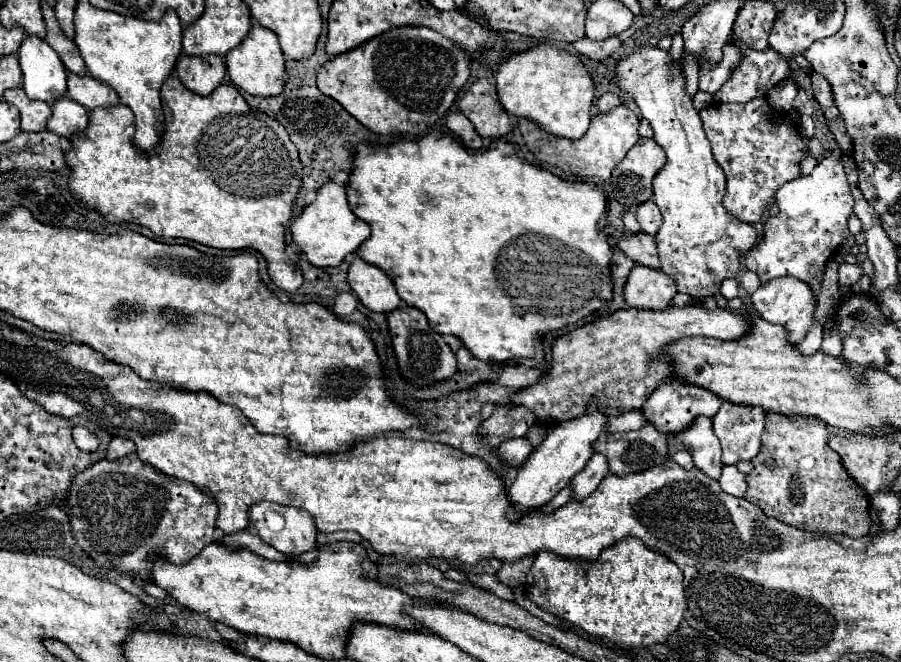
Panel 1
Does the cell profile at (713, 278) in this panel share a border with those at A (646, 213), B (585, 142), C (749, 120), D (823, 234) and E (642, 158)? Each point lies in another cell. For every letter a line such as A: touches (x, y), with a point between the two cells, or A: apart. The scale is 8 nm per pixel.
A: touches (661, 216)
B: touches (637, 112)
C: touches (723, 173)
D: touches (749, 250)
E: touches (661, 168)

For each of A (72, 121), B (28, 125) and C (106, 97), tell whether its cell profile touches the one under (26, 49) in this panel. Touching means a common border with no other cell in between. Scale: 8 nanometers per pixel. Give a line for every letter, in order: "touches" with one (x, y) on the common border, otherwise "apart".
A: touches (58, 100)
B: touches (34, 99)
C: touches (66, 84)

